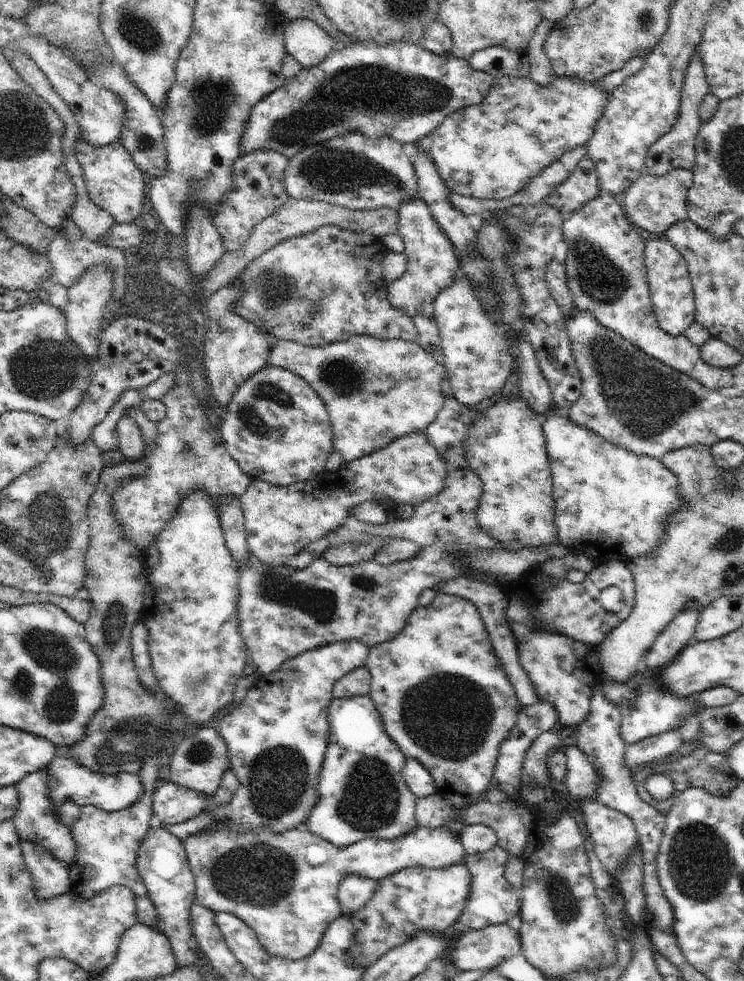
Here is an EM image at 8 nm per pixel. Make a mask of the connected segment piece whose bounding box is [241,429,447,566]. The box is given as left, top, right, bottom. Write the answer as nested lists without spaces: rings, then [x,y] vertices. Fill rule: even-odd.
[[[427,430],[417,431],[396,439],[391,445],[373,452],[370,456],[356,459],[336,473],[326,471],[313,481],[292,483],[287,487],[279,487],[264,481],[251,481],[250,486],[241,496],[243,514],[243,529],[247,534],[246,540],[250,553],[258,560],[271,565],[285,565],[298,554],[298,551],[308,543],[322,538],[331,530],[337,529],[348,517],[348,510],[361,502],[374,501],[386,504],[392,508],[400,504],[410,504],[415,507],[429,498],[441,493],[447,473],[446,462],[428,442]]]

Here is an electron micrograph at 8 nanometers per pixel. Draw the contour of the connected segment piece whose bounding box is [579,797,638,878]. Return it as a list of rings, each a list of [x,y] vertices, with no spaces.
[[[588,797],[579,803],[580,816],[582,816],[584,824],[586,824],[586,832],[588,832],[588,836],[593,843],[593,851],[613,878],[615,868],[618,865],[623,865],[631,848],[638,845],[638,835],[633,820],[622,811],[606,806],[598,798]]]

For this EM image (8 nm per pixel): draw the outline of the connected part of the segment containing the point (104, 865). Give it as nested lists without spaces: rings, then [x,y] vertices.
[[[154,755],[144,761],[138,772],[143,793],[130,806],[117,811],[104,811],[94,805],[81,806],[79,819],[70,827],[77,844],[75,858],[69,868],[69,890],[75,899],[89,899],[103,890],[116,885],[128,887],[135,894],[135,903],[140,922],[151,926],[157,917],[156,907],[147,896],[146,885],[137,871],[137,850],[153,823],[151,809],[155,791],[160,756]]]

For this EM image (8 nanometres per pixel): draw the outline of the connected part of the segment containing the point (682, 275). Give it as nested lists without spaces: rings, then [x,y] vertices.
[[[663,236],[660,240],[650,240],[645,243],[645,263],[647,279],[651,290],[653,311],[660,328],[670,336],[682,335],[695,320],[695,296],[687,262],[674,245]]]

